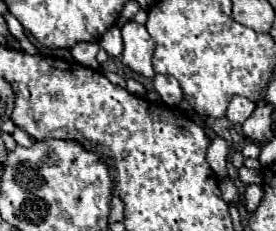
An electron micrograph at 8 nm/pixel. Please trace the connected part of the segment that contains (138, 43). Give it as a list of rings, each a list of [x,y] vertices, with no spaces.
[[[134,21],[126,23],[122,27],[122,39],[124,39],[124,51],[120,55],[122,63],[130,67],[132,71],[152,79],[154,69],[152,69],[152,53],[154,53],[154,41],[148,35],[144,25],[138,25]]]

